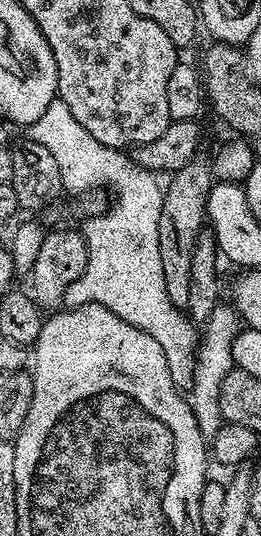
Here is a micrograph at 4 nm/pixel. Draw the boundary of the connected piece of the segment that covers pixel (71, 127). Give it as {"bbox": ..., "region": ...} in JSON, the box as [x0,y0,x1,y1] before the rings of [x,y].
{"bbox":[31,99,199,393],"region":[[[60,99],[53,101],[51,107],[47,107],[47,111],[43,111],[43,115],[39,115],[39,119],[35,119],[35,123],[31,127],[31,140],[37,144],[42,144],[43,147],[47,147],[48,151],[55,157],[56,166],[59,167],[59,172],[62,176],[62,183],[66,190],[81,189],[80,191],[88,190],[90,187],[105,187],[101,185],[122,185],[125,190],[117,197],[117,202],[112,202],[111,207],[106,208],[104,213],[100,213],[97,217],[89,217],[86,220],[85,229],[83,228],[83,236],[85,238],[85,246],[87,247],[87,267],[85,273],[75,283],[71,283],[71,287],[67,287],[65,292],[65,301],[70,306],[75,305],[102,305],[107,307],[111,311],[115,311],[115,315],[119,315],[119,319],[123,319],[127,323],[131,323],[135,327],[139,327],[143,331],[147,331],[149,335],[164,351],[164,355],[167,356],[168,370],[171,374],[171,381],[175,383],[178,392],[189,393],[193,387],[193,375],[195,373],[195,363],[197,359],[197,349],[199,342],[199,331],[194,325],[193,321],[189,319],[188,314],[180,309],[174,307],[171,303],[171,299],[167,295],[167,287],[163,282],[163,263],[159,263],[159,211],[161,210],[161,199],[163,196],[163,185],[154,174],[149,170],[139,167],[135,164],[132,156],[129,156],[126,152],[120,149],[109,149],[103,143],[99,143],[99,139],[95,139],[95,135],[91,135],[91,131],[87,131],[87,127],[83,127],[83,123],[79,123],[79,119],[75,119],[71,115],[71,110],[67,108],[67,103],[63,103]]]}

